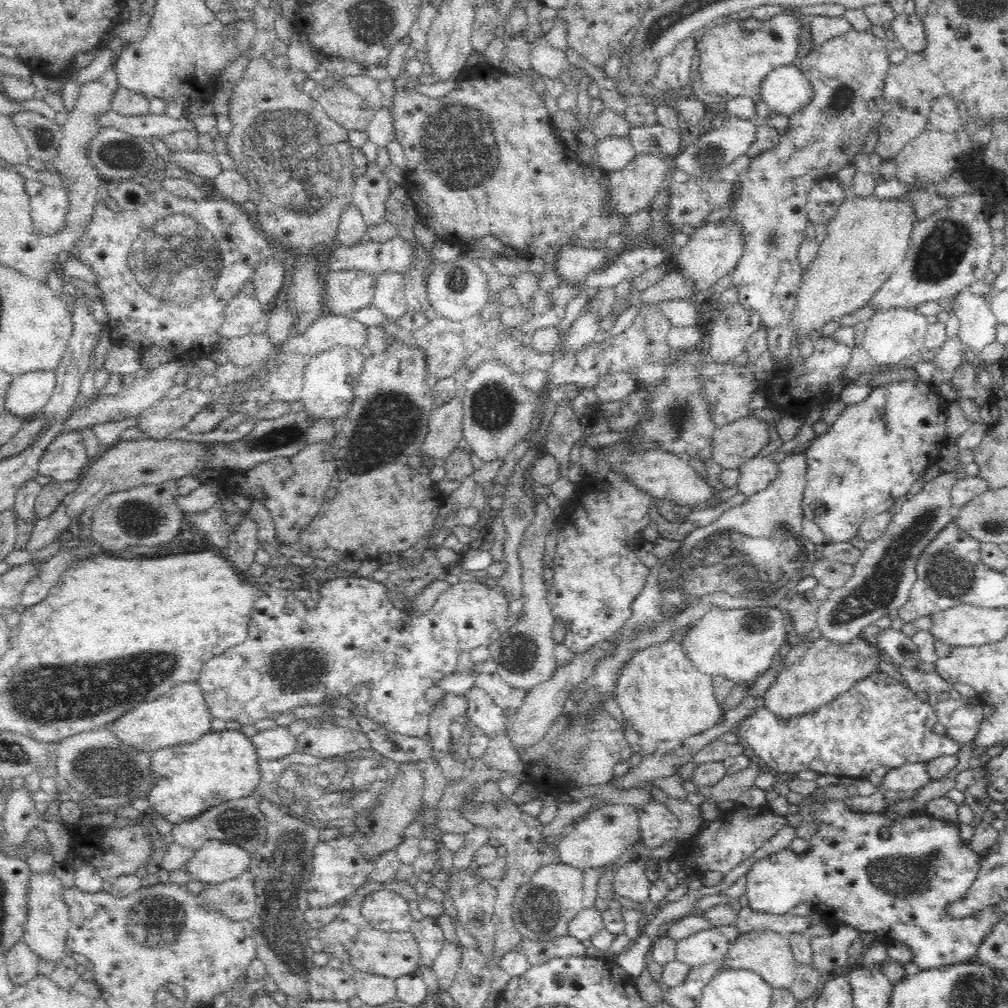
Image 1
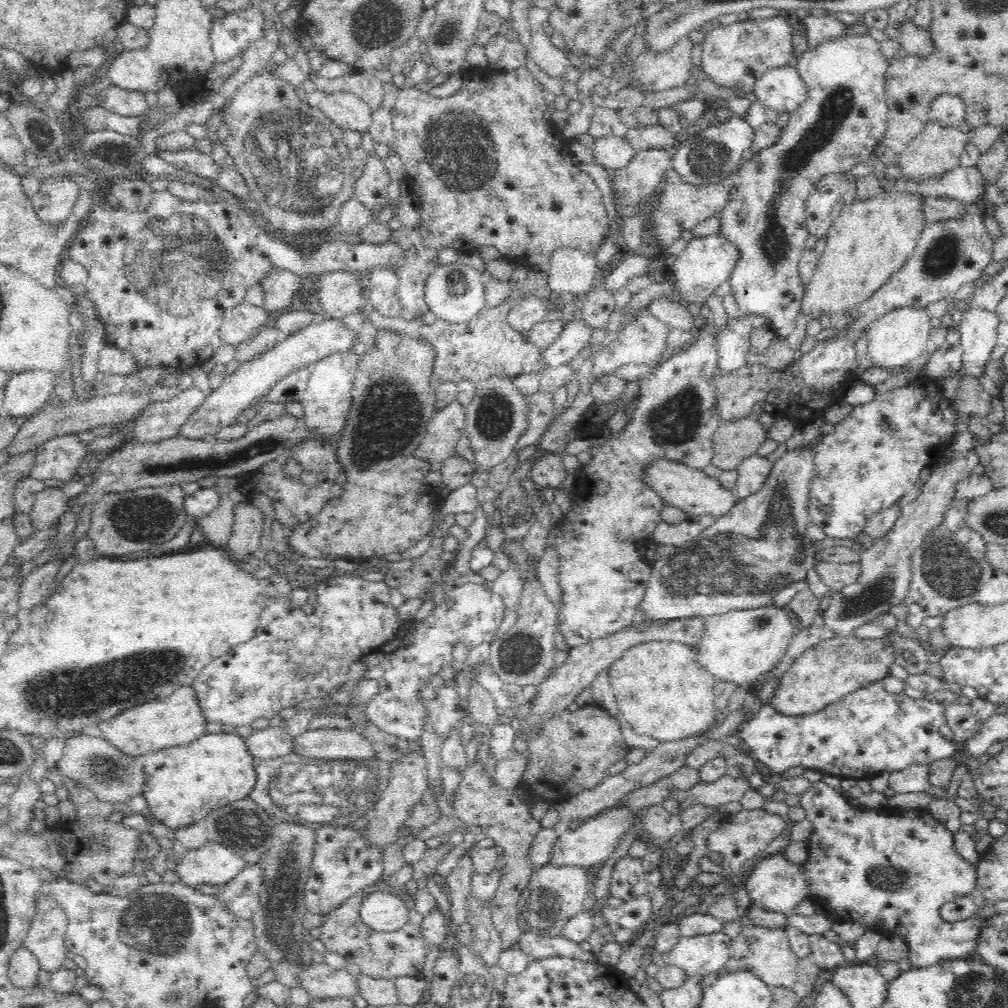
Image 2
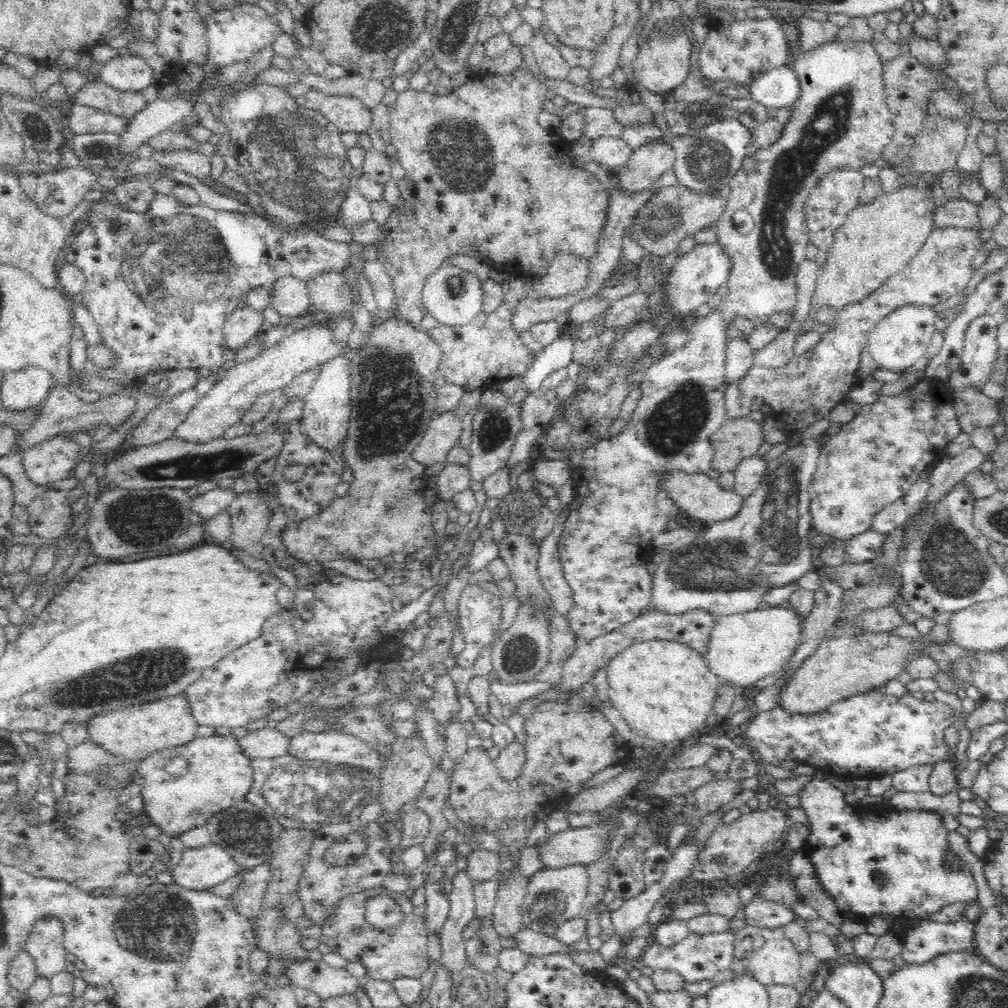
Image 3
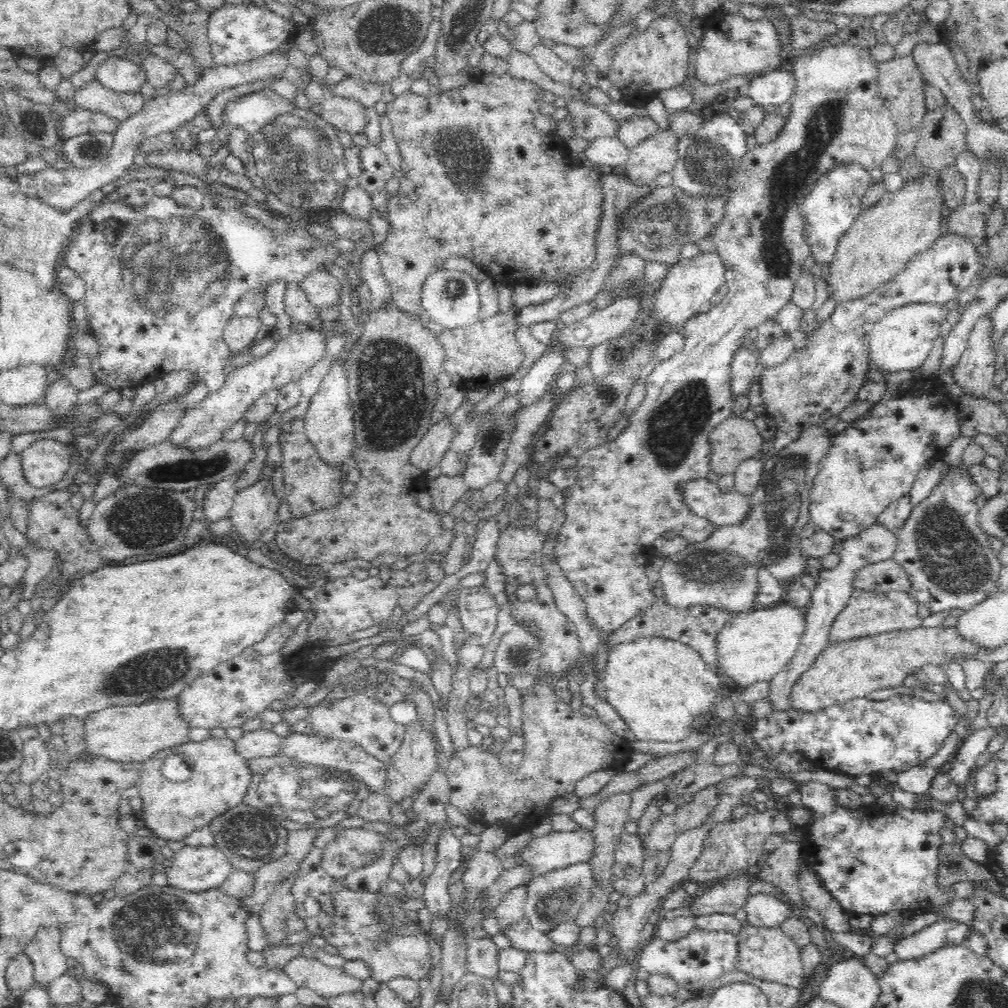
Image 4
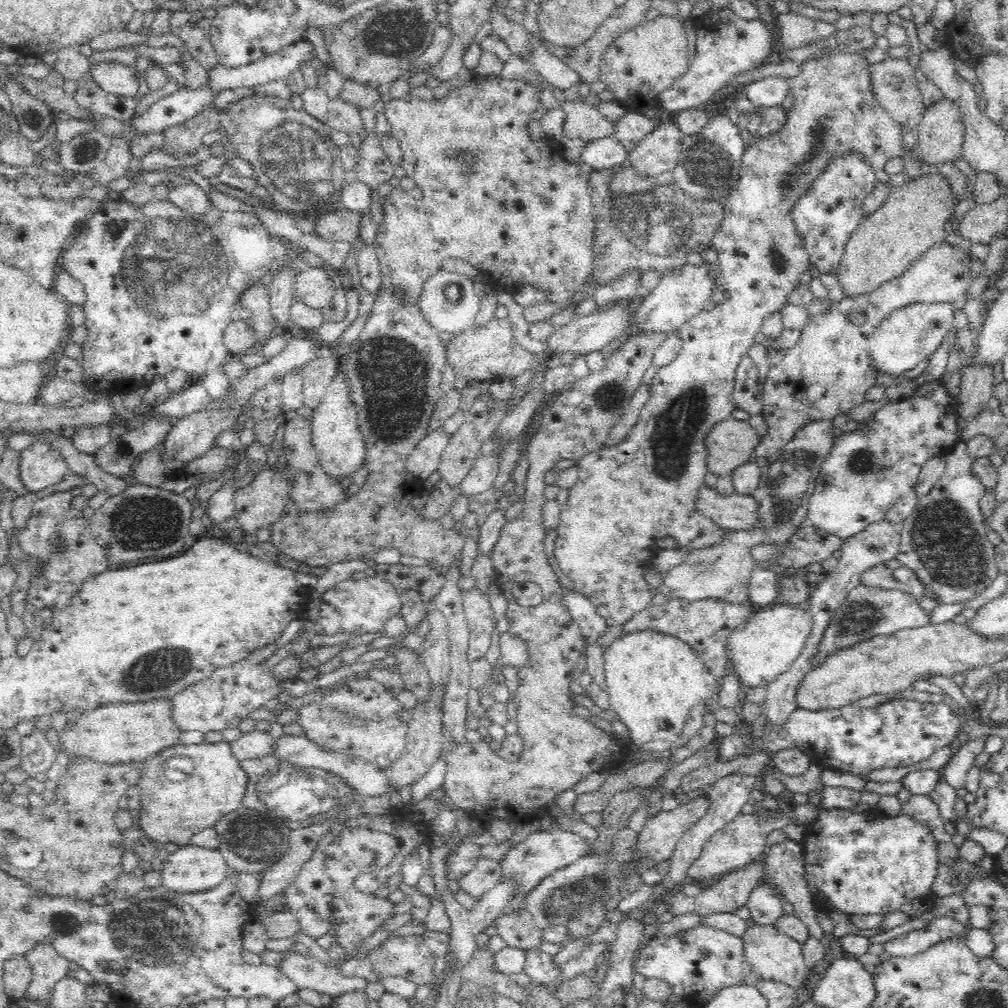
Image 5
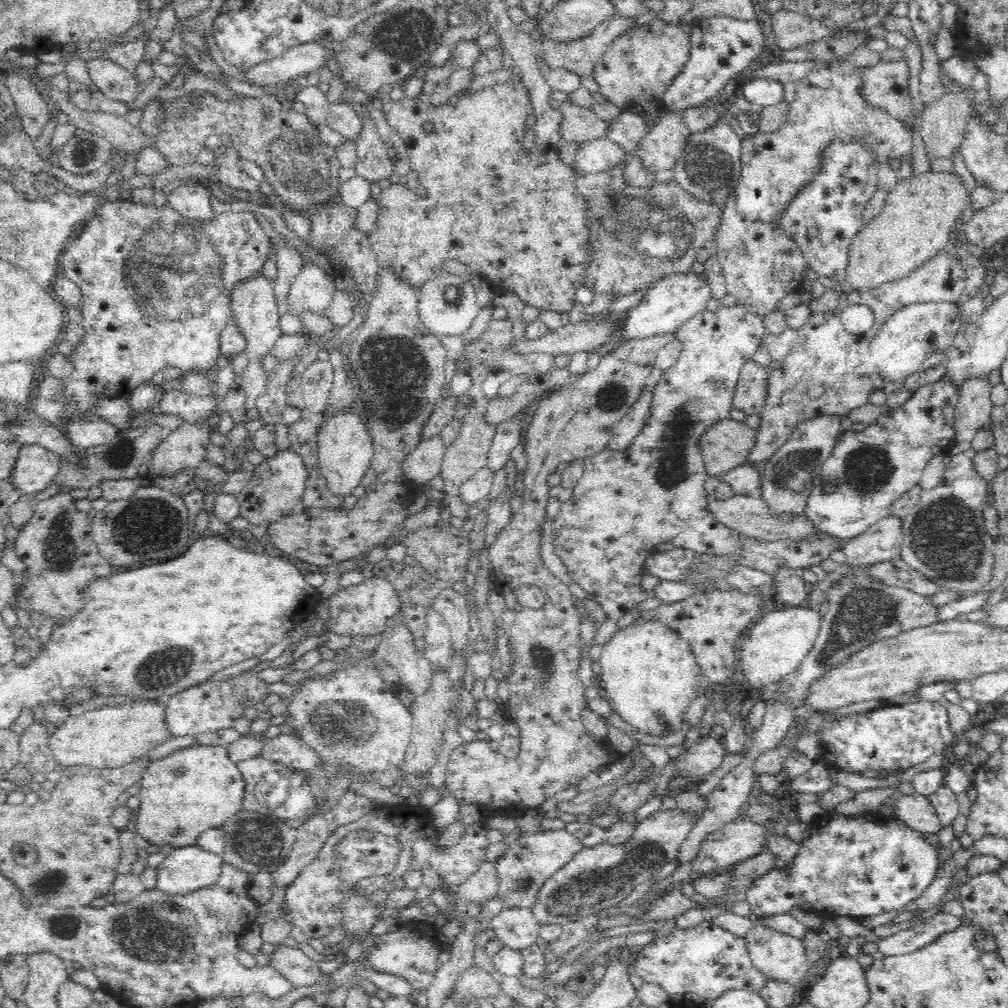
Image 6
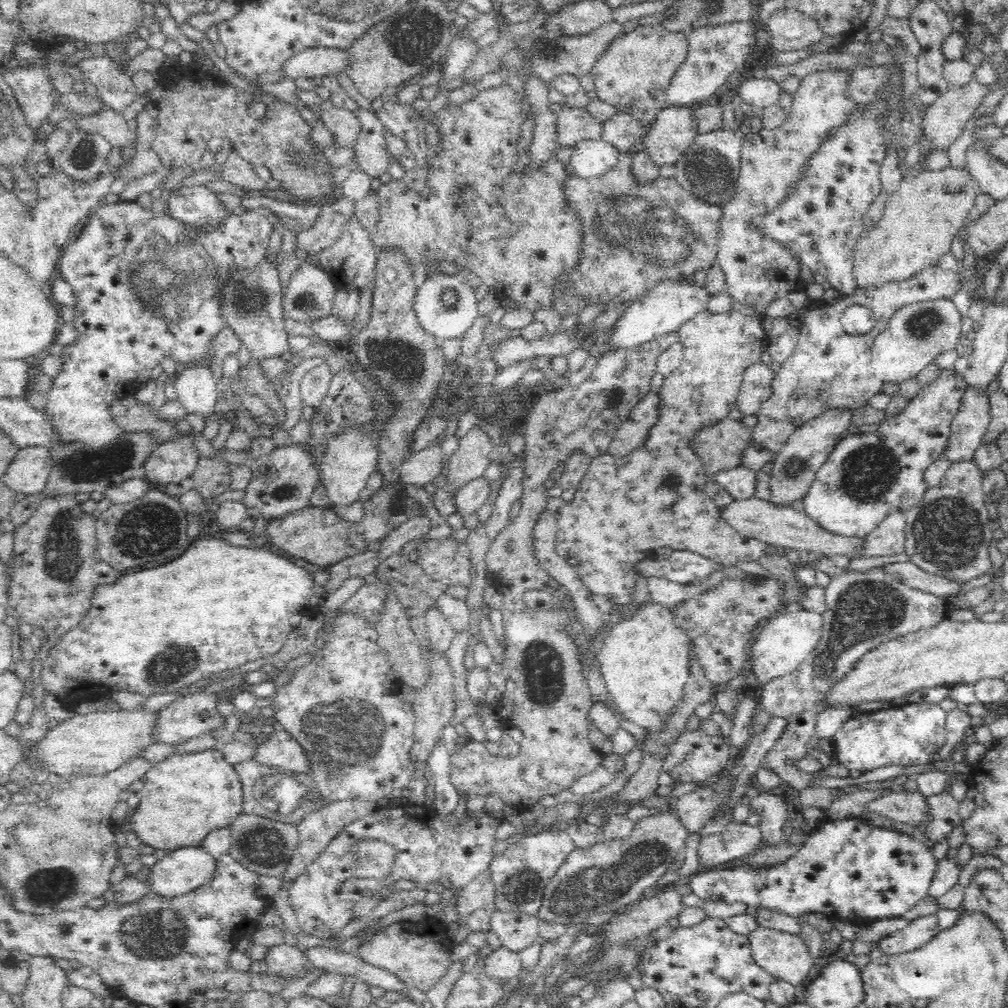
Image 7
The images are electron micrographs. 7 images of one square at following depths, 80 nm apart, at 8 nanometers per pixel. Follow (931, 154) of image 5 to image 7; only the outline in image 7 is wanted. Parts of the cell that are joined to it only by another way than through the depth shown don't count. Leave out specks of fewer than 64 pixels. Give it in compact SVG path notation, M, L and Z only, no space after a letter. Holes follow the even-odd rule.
M975 79L970 82L969 86L958 88L951 87L950 90L947 91L944 95L934 100L934 102L932 102L933 104L925 106L925 112L923 114L923 120L921 122L921 133L923 134L923 136L925 136L925 138L928 139L928 142L930 142L930 152L934 152L935 150L937 152L938 150L940 150L941 152L947 153L948 150L950 150L950 146L952 146L952 144L954 144L954 142L958 140L958 136L962 134L962 131L966 126L966 122L973 118L975 111L986 95L988 95L987 88L978 84L977 80Z

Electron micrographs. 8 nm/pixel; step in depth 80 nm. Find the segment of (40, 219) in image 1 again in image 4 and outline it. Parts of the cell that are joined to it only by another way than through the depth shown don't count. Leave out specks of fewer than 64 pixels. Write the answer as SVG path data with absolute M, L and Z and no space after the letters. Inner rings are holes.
M273 52L254 58L249 62L229 66L215 65L206 68L202 78L194 86L184 87L177 92L171 91L165 96L150 99L137 114L122 121L120 130L114 135L112 150L104 162L89 167L72 165L61 169L46 168L35 173L33 177L37 187L36 198L45 206L50 206L62 213L77 208L91 192L126 174L127 168L134 163L134 156L140 149L140 145L146 139L176 131L182 124L193 120L201 113L222 90L266 79L273 75L280 75L285 70L283 66L286 64L288 64L288 59L284 55Z

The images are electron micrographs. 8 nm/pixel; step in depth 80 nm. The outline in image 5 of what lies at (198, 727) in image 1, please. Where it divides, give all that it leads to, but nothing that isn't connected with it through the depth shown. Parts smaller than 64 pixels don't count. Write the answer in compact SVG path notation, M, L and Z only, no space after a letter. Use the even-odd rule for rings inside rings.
M152 699L141 703L112 703L102 708L79 715L75 724L69 724L59 733L66 752L73 756L88 757L98 762L129 763L145 762L156 756L160 750L180 744L181 726L173 719L171 699Z

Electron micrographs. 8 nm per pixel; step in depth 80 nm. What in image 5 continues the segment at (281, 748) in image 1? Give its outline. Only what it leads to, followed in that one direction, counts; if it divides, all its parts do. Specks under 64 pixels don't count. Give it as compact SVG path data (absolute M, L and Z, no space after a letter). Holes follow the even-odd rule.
M255 729L245 732L240 738L231 742L232 752L241 760L270 756L275 751L277 739L270 730L260 731Z

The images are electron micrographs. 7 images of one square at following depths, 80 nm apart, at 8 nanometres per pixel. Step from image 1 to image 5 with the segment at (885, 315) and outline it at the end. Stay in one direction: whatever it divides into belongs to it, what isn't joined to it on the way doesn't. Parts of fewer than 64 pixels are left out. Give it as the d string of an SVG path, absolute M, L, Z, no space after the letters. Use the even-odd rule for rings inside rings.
M914 303L890 312L890 316L882 320L880 328L874 334L876 340L870 350L874 368L897 377L929 358L953 326L954 312L951 303Z

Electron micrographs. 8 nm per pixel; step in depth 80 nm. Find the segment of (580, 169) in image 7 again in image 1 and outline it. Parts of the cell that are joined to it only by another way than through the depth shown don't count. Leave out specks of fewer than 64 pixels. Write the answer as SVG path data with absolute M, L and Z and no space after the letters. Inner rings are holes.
M604 137L591 147L595 164L604 170L617 171L626 168L637 152L629 138Z

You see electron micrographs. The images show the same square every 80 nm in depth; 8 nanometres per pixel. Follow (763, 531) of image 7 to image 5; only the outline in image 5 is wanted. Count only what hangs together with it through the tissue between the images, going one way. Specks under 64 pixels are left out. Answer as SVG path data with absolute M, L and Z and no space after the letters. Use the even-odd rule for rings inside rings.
M700 484L694 494L694 509L724 530L748 529L757 523L756 501L752 495L722 495L714 486Z

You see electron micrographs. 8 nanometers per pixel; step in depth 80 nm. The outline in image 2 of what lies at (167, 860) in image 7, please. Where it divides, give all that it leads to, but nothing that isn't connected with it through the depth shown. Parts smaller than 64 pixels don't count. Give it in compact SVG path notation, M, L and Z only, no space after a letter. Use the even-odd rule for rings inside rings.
M209 840L200 848L189 850L176 871L186 885L221 885L230 882L249 865L238 850Z

